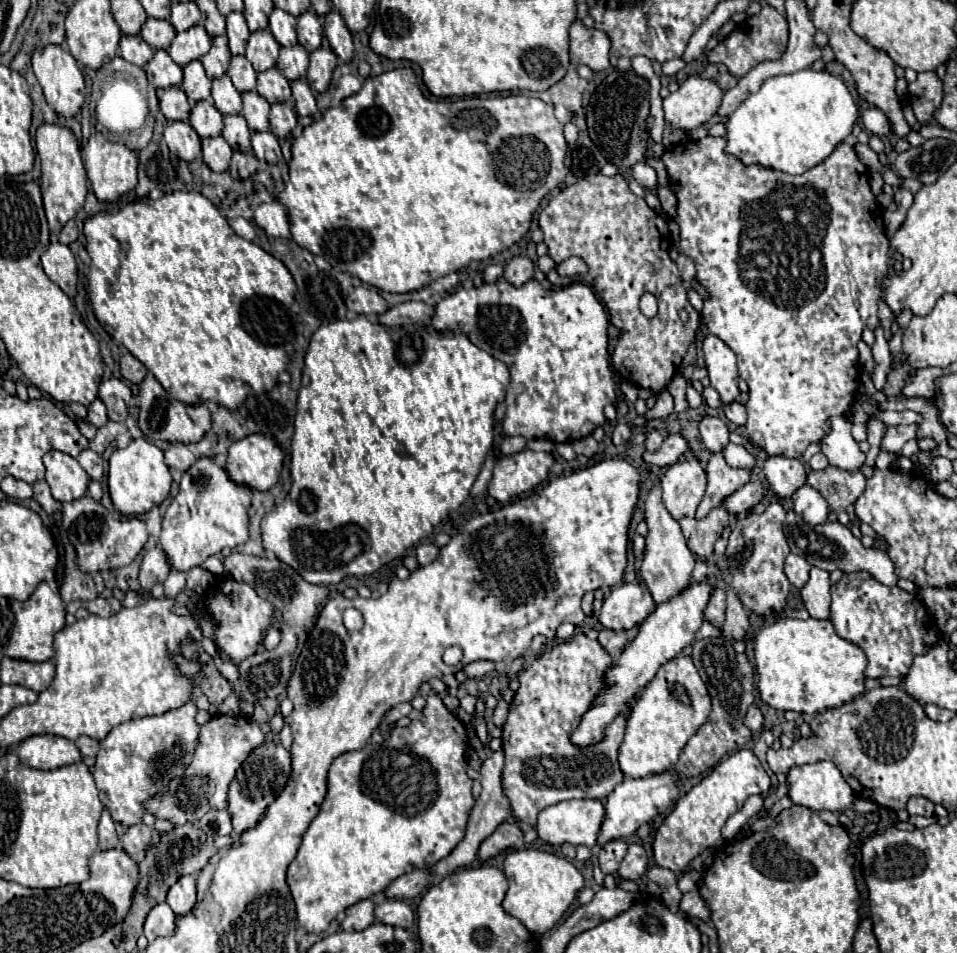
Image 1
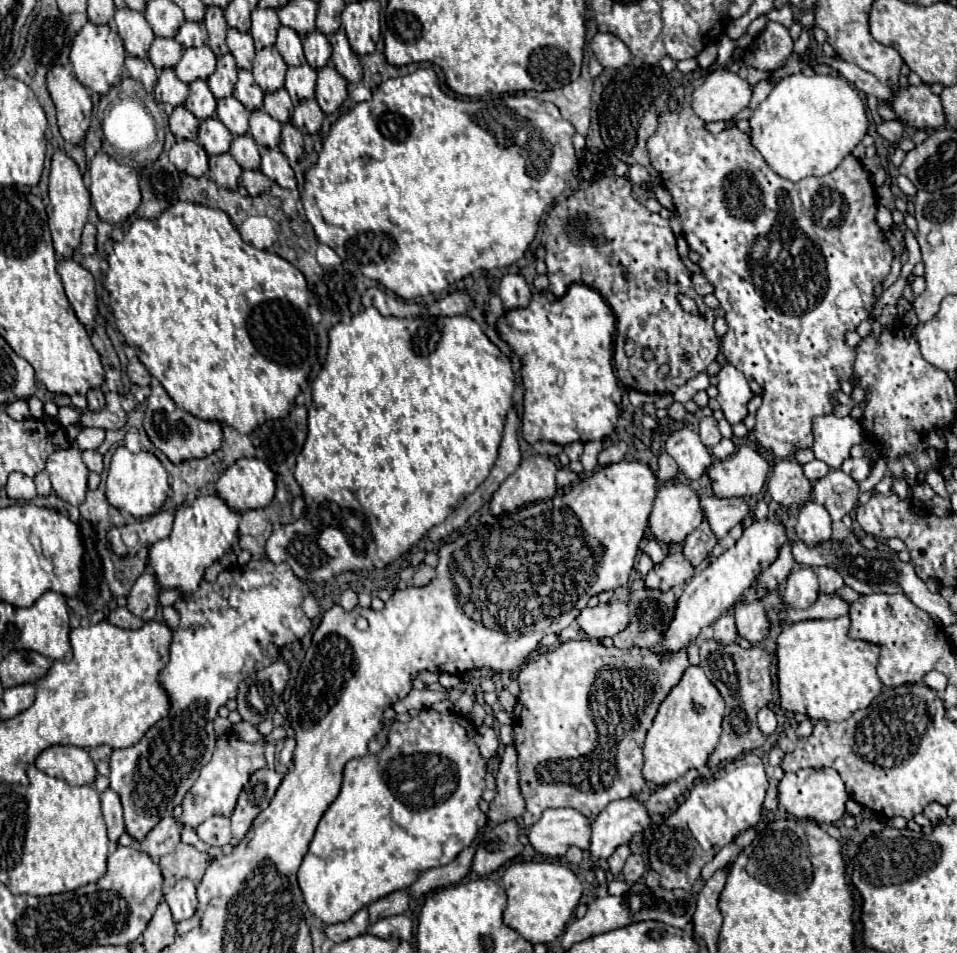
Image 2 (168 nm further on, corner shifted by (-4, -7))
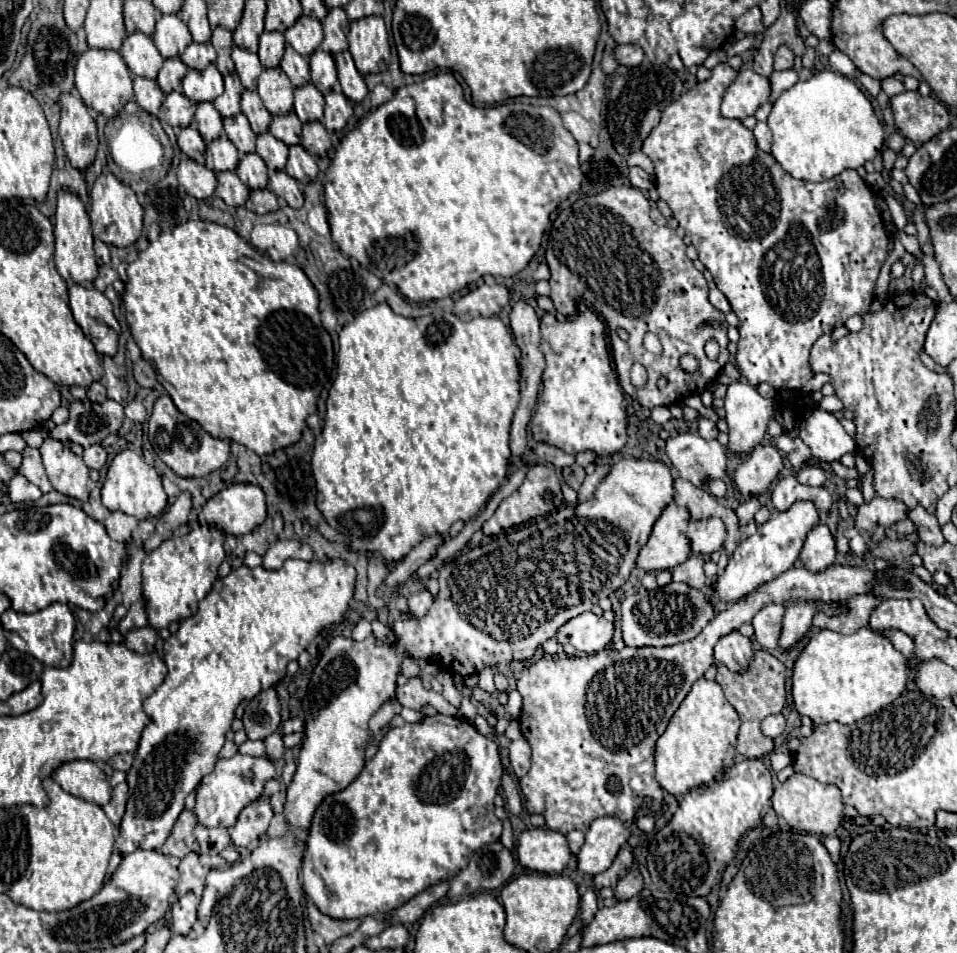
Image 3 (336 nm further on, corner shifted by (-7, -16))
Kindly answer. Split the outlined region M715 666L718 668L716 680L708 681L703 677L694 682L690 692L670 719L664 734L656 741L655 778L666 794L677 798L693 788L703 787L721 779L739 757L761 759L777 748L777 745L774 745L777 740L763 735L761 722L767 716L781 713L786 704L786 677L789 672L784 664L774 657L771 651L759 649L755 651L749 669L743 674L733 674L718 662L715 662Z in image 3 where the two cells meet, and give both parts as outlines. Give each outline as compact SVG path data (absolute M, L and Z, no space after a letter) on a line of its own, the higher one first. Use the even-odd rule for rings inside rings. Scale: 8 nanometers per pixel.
M765 649L755 651L749 669L743 674L733 674L718 662L715 662L715 666L718 668L715 682L720 684L726 699L734 706L740 717L741 725L737 737L738 757L761 759L764 755L770 755L773 749L777 748L777 745L774 745L777 740L763 735L761 722L767 716L782 712L786 704L786 677L789 672L771 651Z
M704 677L696 680L690 692L688 692L688 695L670 719L664 734L656 741L655 778L665 790L665 793L680 798L680 796L687 794L693 788L703 787L721 779L725 771L732 767L739 758L737 737L740 725L739 714L726 699L720 684L715 681L708 681Z

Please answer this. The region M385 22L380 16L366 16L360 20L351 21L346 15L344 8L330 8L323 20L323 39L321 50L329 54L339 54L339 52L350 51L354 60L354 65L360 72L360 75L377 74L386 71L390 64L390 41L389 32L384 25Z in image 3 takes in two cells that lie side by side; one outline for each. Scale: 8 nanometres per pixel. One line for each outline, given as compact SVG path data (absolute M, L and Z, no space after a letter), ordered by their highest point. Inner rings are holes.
M330 8L323 20L323 39L321 50L329 54L339 54L339 52L349 51L349 42L347 40L350 33L351 20L346 15L344 8Z
M366 16L351 21L349 42L350 55L360 75L386 71L390 64L389 32L380 16Z

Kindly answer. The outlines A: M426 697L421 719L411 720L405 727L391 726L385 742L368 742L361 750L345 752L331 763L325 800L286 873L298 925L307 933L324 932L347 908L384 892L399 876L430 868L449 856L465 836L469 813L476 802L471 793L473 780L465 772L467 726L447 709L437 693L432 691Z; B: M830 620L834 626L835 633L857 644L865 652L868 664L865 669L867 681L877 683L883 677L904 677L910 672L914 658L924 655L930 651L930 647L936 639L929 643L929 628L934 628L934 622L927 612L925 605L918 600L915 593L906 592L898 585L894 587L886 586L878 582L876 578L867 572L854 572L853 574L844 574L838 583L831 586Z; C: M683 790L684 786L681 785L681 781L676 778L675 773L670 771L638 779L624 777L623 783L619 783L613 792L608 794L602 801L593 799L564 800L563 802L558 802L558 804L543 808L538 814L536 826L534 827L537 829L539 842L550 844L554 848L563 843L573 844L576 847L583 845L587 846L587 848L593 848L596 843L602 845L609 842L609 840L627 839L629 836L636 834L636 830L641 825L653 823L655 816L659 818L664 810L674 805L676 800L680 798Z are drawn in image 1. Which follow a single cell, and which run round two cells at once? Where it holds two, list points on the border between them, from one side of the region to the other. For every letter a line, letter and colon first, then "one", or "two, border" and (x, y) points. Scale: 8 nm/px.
A: one
B: one
C: two, border (602, 801), (604, 814), (596, 835), (597, 842)

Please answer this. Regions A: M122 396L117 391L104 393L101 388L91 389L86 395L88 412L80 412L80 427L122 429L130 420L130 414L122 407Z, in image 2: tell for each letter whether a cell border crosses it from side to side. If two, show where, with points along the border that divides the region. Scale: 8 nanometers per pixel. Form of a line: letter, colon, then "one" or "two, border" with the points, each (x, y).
A: two, border (104, 393), (105, 403), (102, 409), (97, 411), (88, 410)

